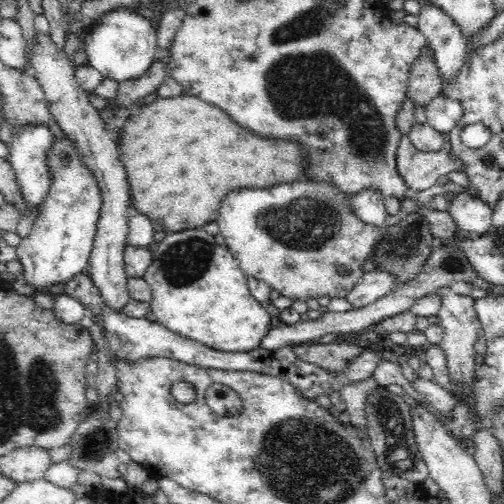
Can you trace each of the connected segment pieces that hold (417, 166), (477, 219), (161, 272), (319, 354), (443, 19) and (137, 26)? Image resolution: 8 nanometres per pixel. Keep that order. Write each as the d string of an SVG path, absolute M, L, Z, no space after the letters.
M401 135L396 150L396 171L406 188L420 192L436 184L436 180L450 172L462 172L464 163L453 152L422 152L414 148L406 135Z
M471 190L454 195L447 211L458 228L474 236L488 232L493 217L493 209Z
M195 227L194 229L182 230L180 232L168 232L162 241L157 243L153 242L149 248L154 254L153 262L146 270L143 278L145 282L148 282L152 292L149 310L156 316L155 322L164 326L169 332L174 332L190 340L196 340L196 342L222 352L250 352L261 346L261 340L268 336L268 332L272 330L276 320L266 312L263 304L260 304L258 300L254 299L254 296L249 292L249 287L247 286L247 277L239 268L239 263L236 261L236 258L227 250L226 246L223 247L216 244L213 234L206 232L203 227Z
M330 342L327 344L310 344L300 343L293 347L293 351L306 362L310 362L323 368L325 371L330 371L337 375L362 352L364 348L354 343L336 343Z
M427 2L420 7L417 29L434 51L441 80L455 83L470 48L469 43L461 35L460 27L450 20L444 11Z
M115 8L101 14L92 22L87 22L81 33L84 50L88 55L89 65L102 76L118 82L136 78L146 72L156 56L158 47L155 20L145 17L134 8Z

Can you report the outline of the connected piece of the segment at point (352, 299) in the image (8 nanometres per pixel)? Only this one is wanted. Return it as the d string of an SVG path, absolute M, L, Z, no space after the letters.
M366 272L344 298L352 309L360 309L389 294L395 286L395 278L388 272Z

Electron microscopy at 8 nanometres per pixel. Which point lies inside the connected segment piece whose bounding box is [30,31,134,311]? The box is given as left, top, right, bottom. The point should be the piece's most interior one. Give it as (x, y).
(68, 103)

